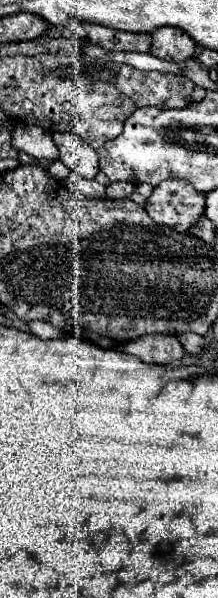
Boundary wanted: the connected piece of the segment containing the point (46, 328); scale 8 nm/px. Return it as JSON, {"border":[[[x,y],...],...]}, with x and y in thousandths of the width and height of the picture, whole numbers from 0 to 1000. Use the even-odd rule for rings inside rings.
{"border":[[[147,537],[147,540],[128,540],[128,543],[138,543],[138,554],[147,554],[165,564],[183,564],[183,567],[275,567],[275,564],[303,564],[294,554],[239,547],[239,543],[211,540],[211,537]]]}

